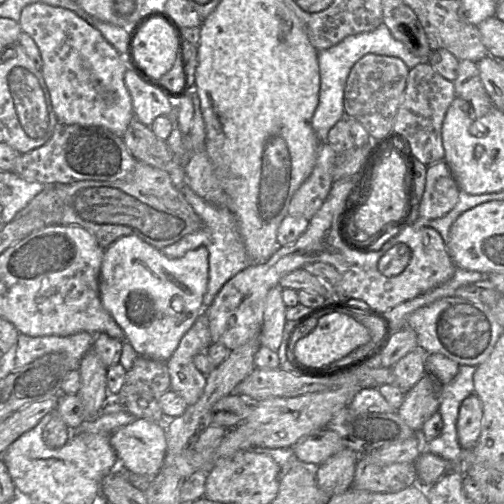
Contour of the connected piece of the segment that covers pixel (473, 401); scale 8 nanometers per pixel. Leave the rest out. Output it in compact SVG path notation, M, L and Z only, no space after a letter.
M476 394L465 398L459 408L457 433L462 449L472 449L478 442L482 428L483 410Z

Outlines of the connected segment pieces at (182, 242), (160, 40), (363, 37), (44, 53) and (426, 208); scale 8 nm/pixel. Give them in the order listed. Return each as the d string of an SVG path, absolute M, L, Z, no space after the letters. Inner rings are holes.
M186 184L182 188L186 201L203 221L198 231L188 234L160 251L168 258L183 257L188 251L205 247L208 250L208 285L203 297L203 309L208 308L224 284L240 271L252 266L243 239L239 232L238 221L228 208L217 207L194 193Z
M162 19L150 20L133 43L137 63L151 76L161 78L174 65L178 55L175 31Z
M384 23L380 24L373 31L347 36L336 45L318 51L320 75L319 102L313 114L311 125L319 141L326 141L329 130L337 121L346 117L343 100L347 77L354 64L368 53L397 57L406 64L409 70L422 61L426 61L409 52L400 41L392 36Z
M43 2L31 3L25 6L21 11L21 16L18 23L21 27L22 32L27 33L33 39L33 41L36 43L39 49L42 58L41 73L45 81L45 84L48 88L51 105L57 117L58 122L67 125L76 124L83 127L90 127L90 126L103 127L112 132L113 134L119 137L123 137L130 121L132 120L132 118L134 118L131 96L124 83L124 74L129 69L124 60L124 56L122 56L110 43L108 43L97 29L92 27L84 19L76 15L73 11L66 8L51 6Z
M444 160L428 165L419 217L432 220L444 216L457 204L459 194L460 188Z

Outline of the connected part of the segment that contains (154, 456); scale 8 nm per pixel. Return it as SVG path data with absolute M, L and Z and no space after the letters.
M135 418L112 433L110 445L124 469L153 477L160 470L166 453L165 424Z

